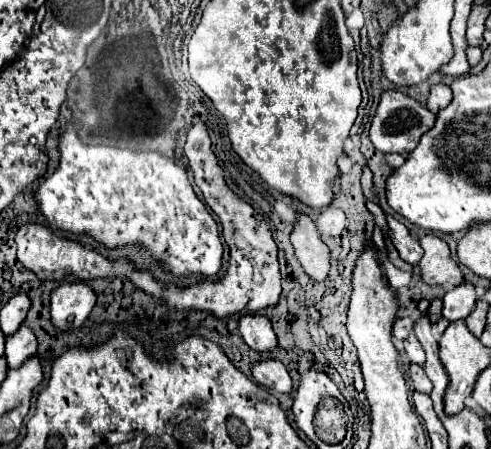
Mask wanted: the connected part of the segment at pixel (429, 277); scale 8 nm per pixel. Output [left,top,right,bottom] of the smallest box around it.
[420,233,464,287]

